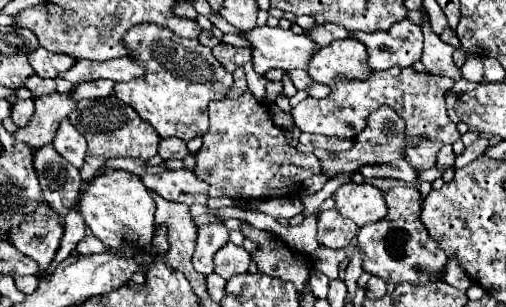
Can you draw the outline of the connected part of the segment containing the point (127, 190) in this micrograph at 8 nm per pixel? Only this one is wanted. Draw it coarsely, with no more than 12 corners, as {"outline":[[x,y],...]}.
{"outline":[[126,170],[96,176],[78,202],[108,248],[148,250],[154,204]]}

